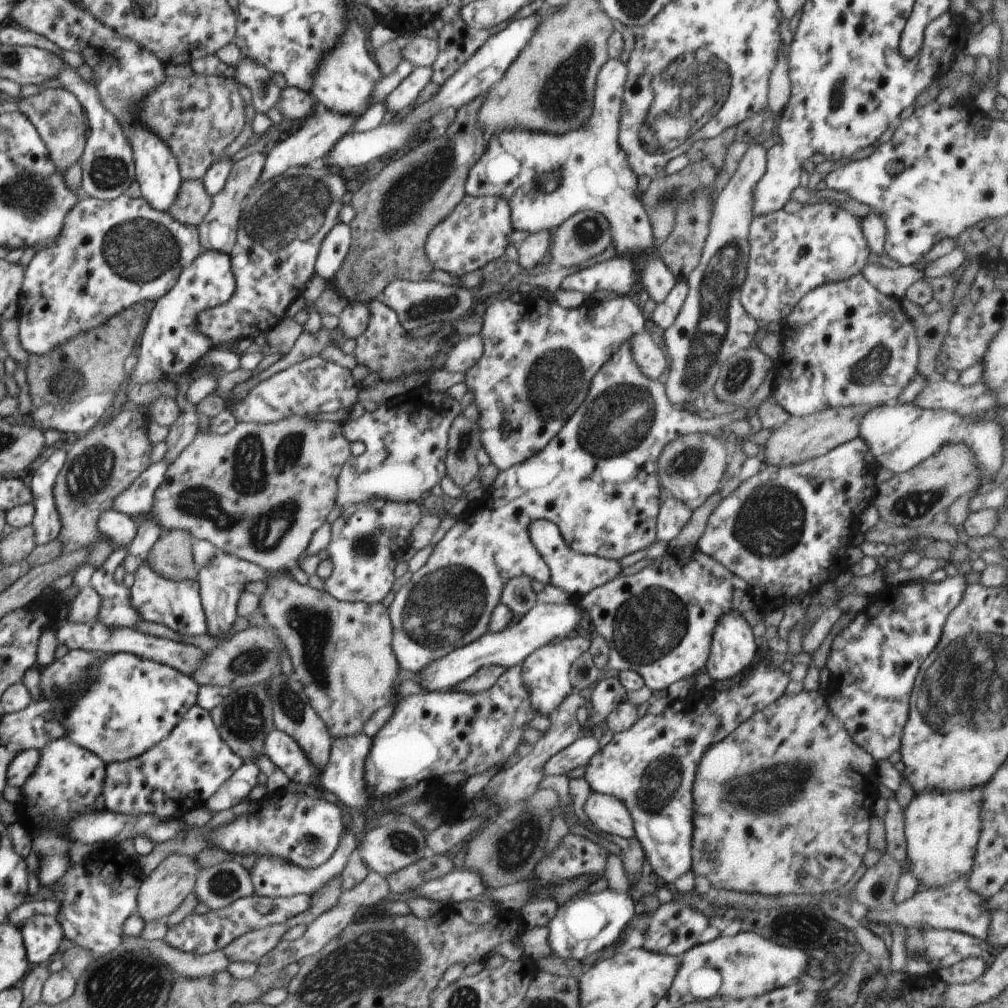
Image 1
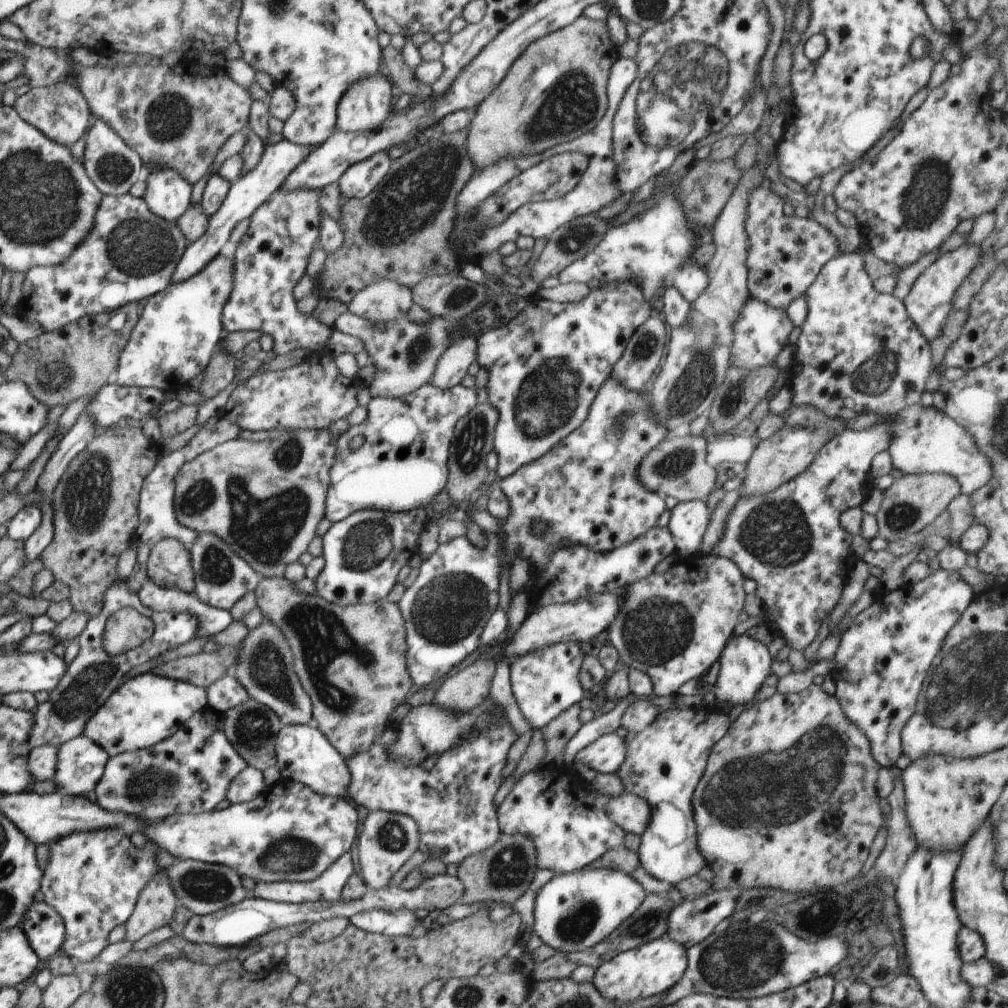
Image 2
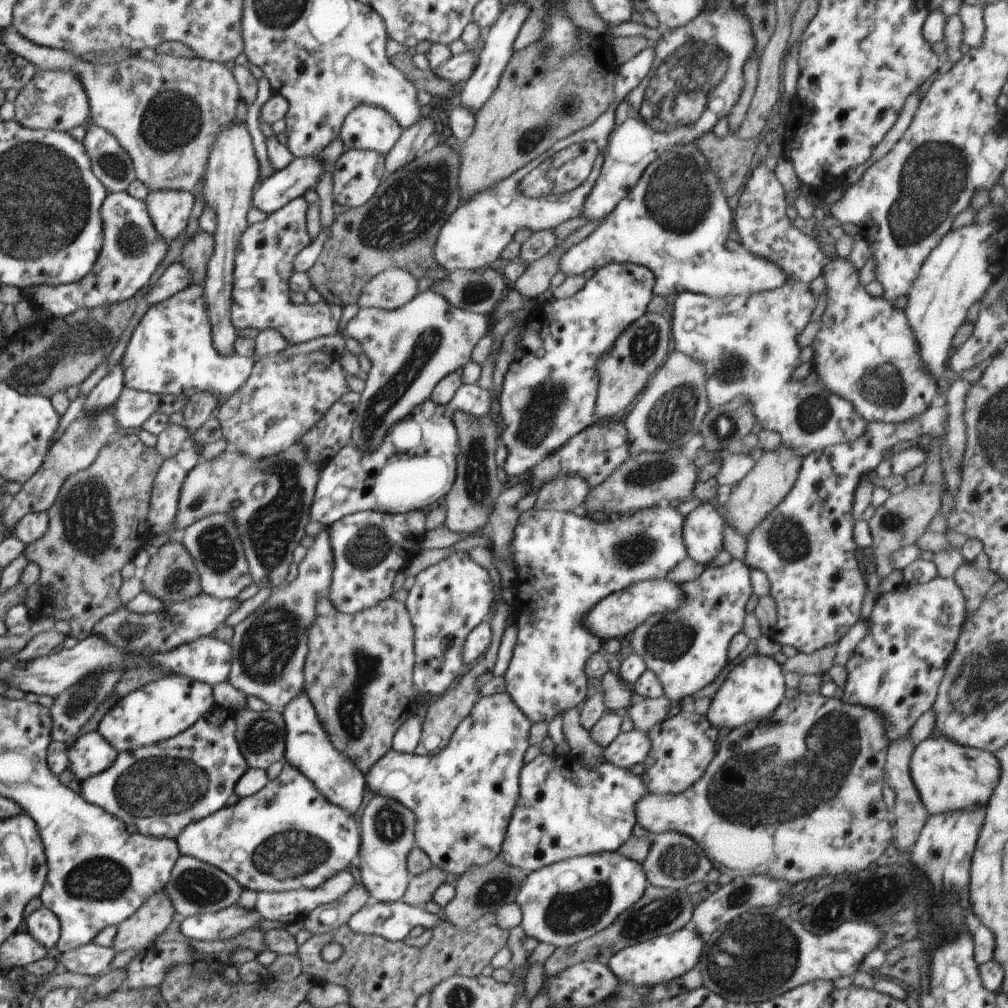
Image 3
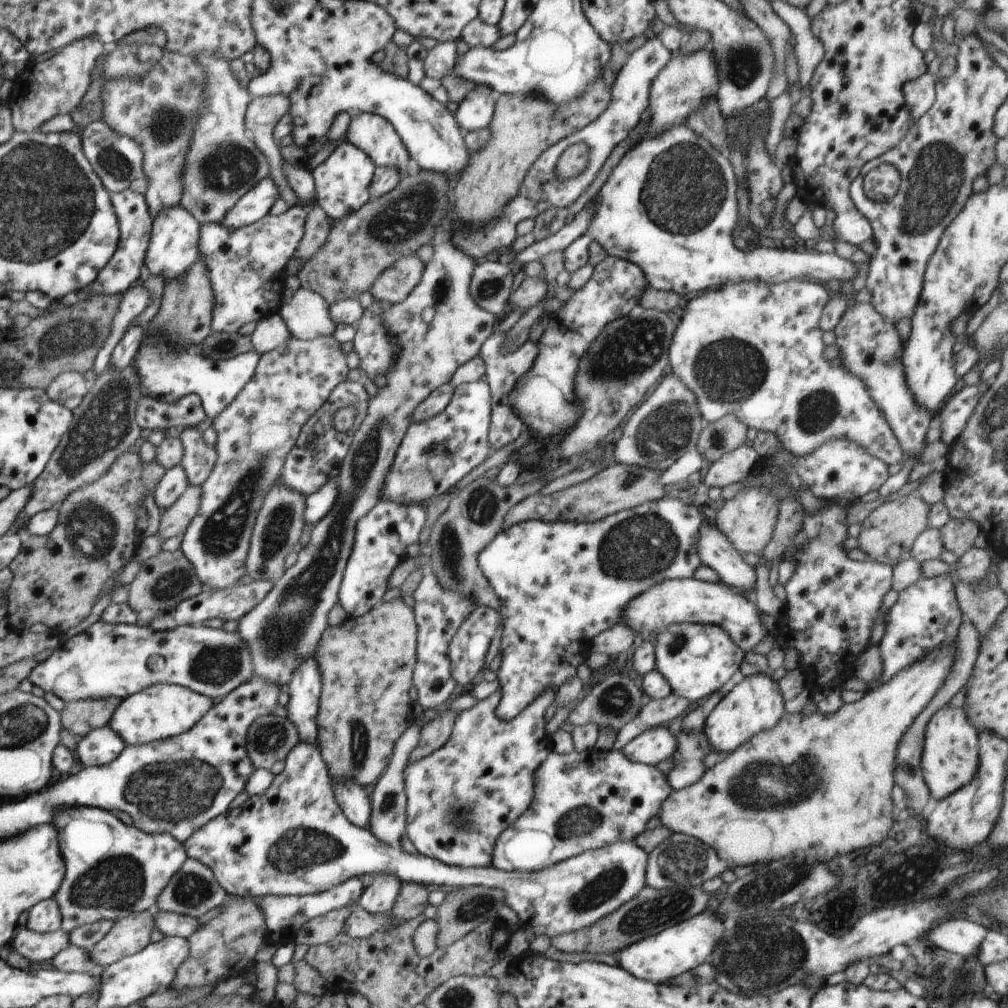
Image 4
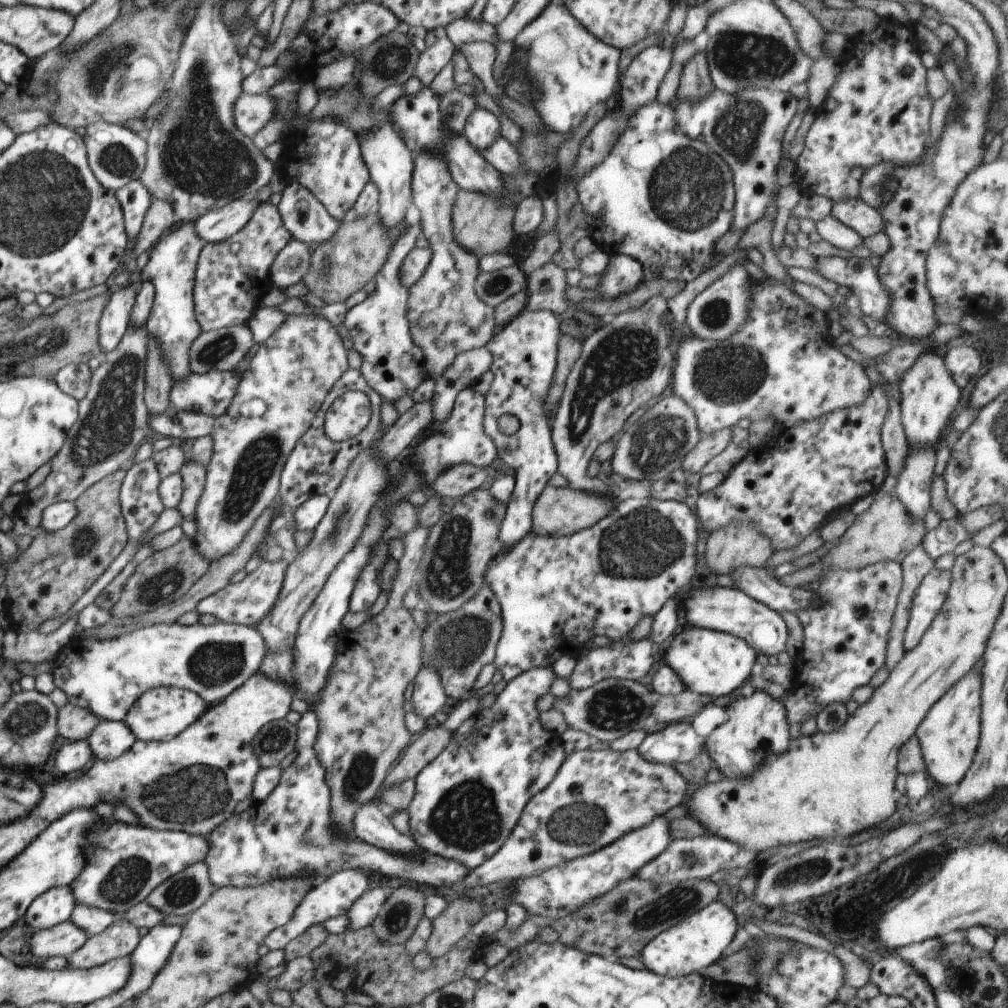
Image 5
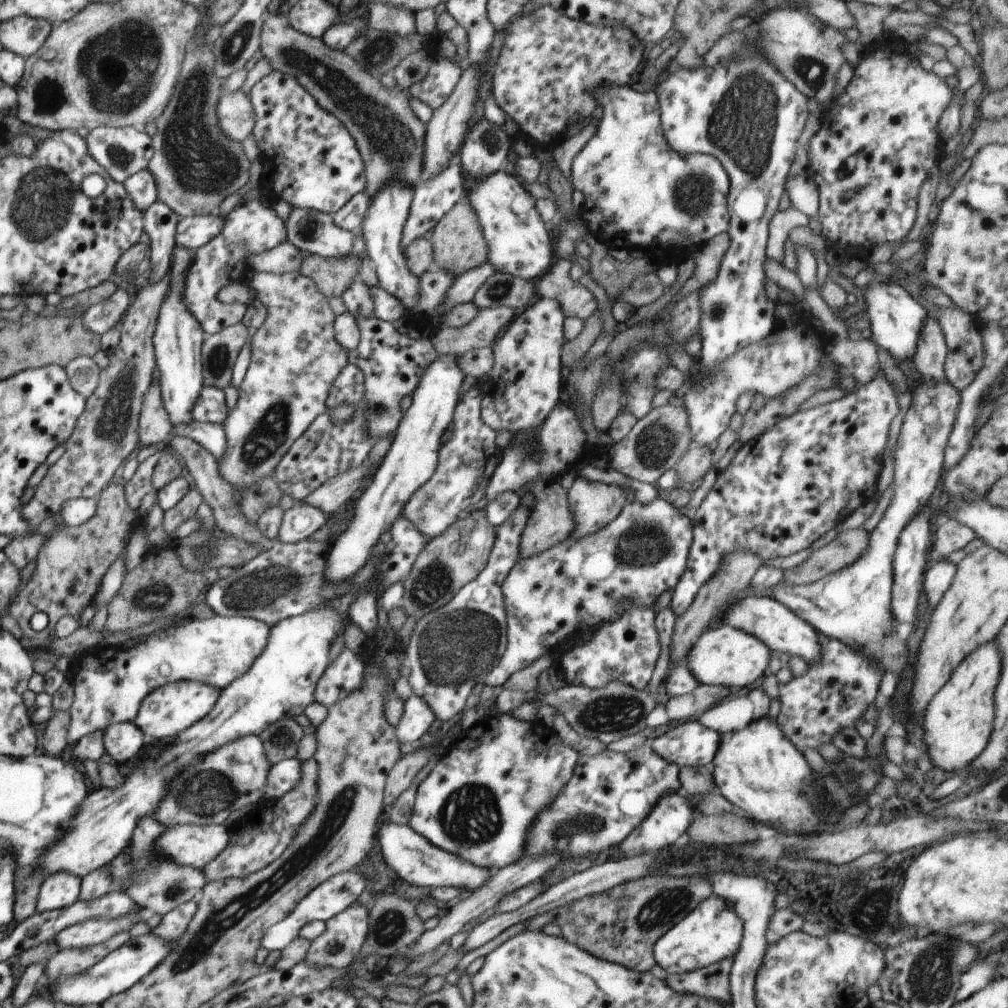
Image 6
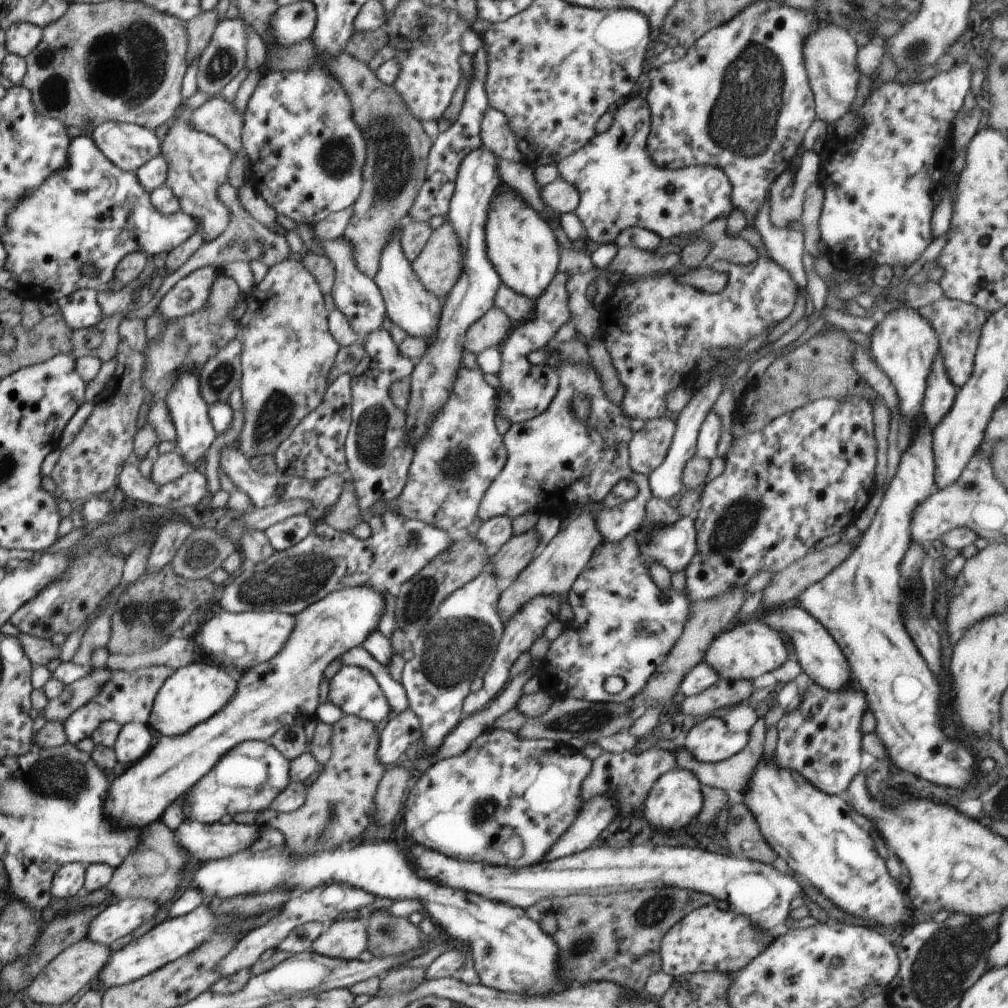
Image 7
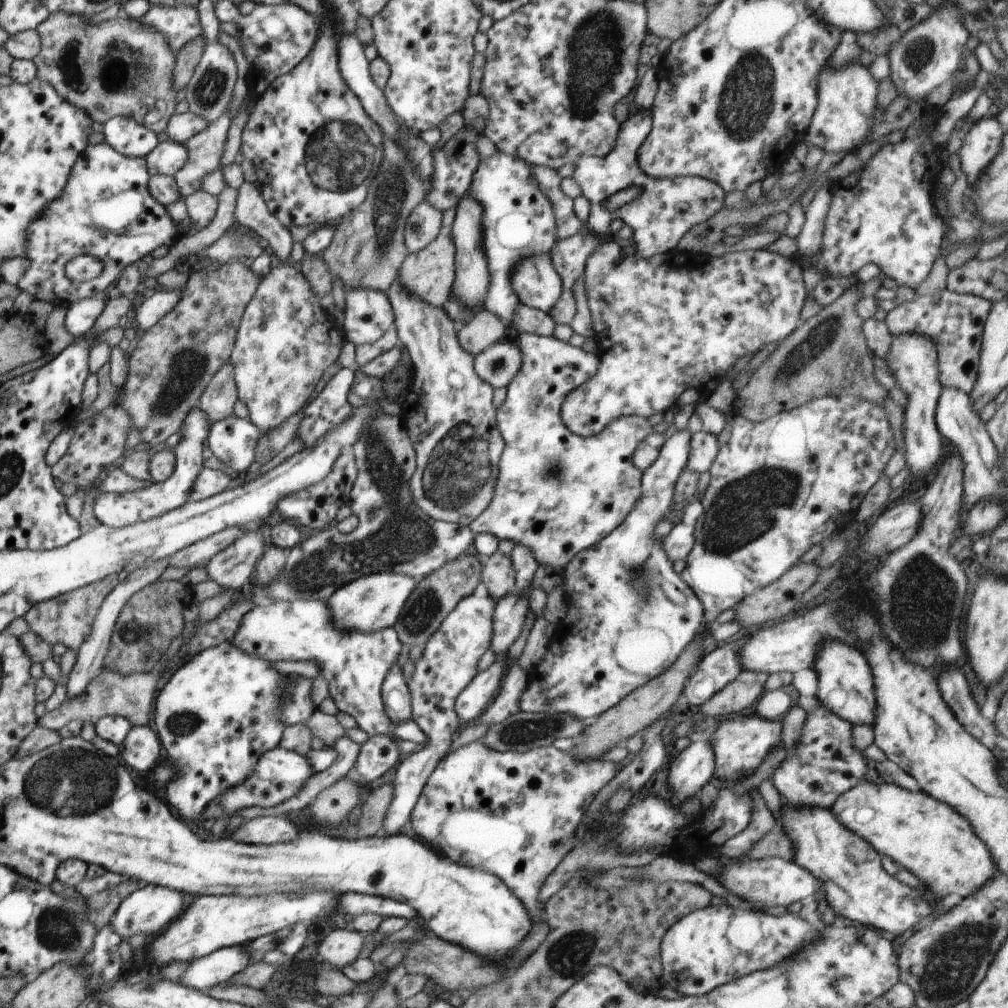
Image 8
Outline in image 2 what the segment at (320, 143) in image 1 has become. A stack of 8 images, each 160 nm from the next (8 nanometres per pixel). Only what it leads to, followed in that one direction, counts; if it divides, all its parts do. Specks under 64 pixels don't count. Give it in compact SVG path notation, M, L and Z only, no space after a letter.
M282 139L276 144L265 146L260 162L251 171L232 182L220 208L209 216L208 226L204 234L187 246L185 253L175 266L171 283L182 282L193 277L199 270L202 270L205 264L218 256L220 248L228 242L234 226L244 218L248 218L263 202L266 202L266 199L276 189L282 188L288 175L318 147L316 145L299 145L290 142L288 139Z

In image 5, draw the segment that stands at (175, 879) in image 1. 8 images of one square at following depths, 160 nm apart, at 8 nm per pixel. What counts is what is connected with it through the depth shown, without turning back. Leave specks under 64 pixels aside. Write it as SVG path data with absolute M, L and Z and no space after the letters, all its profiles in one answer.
M116 917L106 930L88 937L86 942L68 957L69 966L89 969L132 955L141 941L138 929L124 917Z

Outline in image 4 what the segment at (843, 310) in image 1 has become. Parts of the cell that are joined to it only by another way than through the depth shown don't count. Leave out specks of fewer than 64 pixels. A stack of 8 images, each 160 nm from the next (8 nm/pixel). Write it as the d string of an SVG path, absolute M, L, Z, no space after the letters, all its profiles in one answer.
M855 302L848 305L833 330L836 335L835 343L842 357L841 366L862 381L868 394L888 421L906 458L916 454L914 460L917 463L921 452L925 449L926 432L933 426L935 414L918 404L906 382L901 361L906 341L903 344L895 324L883 317L871 302Z

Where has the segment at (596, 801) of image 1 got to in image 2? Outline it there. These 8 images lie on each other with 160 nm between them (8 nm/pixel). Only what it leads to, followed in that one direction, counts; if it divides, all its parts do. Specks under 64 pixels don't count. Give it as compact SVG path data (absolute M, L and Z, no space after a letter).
M624 791L610 797L605 804L606 814L625 833L641 835L651 817L650 804L643 798Z

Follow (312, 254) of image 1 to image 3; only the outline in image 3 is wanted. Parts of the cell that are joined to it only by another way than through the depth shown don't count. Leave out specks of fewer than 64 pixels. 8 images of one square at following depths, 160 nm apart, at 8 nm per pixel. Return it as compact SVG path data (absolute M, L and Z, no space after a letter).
M306 196L296 197L277 211L269 213L264 221L248 225L245 233L241 236L235 252L231 294L231 321L237 332L244 329L256 329L257 331L274 329L279 331L288 345L300 344L300 342L308 342L314 338L320 338L320 336L336 334L343 307L332 306L330 303L322 301L314 304L296 305L290 300L289 280L294 274L294 258L311 243L306 231L308 200L309 198Z

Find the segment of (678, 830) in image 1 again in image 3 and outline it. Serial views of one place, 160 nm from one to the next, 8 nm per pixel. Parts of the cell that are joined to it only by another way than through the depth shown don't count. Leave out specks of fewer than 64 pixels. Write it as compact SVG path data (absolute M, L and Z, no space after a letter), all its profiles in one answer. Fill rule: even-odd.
M684 711L653 726L647 731L651 745L648 756L643 760L645 769L639 776L646 790L656 795L677 795L698 782L715 757L718 731L706 715ZM678 831L652 834L649 853L641 865L650 885L683 890L693 882L705 881L706 875L713 868L702 847L693 838Z

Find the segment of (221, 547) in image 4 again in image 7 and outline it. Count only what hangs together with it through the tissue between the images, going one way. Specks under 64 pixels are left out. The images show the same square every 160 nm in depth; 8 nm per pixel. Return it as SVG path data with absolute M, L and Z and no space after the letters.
M289 257L268 269L264 279L246 296L247 309L239 325L243 340L241 356L242 409L244 425L239 436L239 451L246 460L254 456L272 455L298 423L316 410L325 397L328 374L334 366L340 345L329 329L329 311L324 305L324 294L317 280L299 261Z

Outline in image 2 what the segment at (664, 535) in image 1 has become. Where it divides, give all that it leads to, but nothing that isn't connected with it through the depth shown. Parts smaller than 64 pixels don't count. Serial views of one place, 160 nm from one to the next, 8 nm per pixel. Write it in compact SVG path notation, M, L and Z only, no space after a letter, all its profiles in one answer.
M680 501L671 509L666 528L681 557L701 554L700 544L709 522L709 511L704 501Z

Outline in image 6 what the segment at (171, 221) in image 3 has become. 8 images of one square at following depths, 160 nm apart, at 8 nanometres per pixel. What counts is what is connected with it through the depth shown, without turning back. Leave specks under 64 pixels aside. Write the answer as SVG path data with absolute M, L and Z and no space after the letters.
M175 246L172 252L172 262L170 264L170 288L168 294L162 302L158 314L158 322L153 335L154 351L156 356L156 374L159 375L159 386L162 396L164 410L168 412L168 418L172 426L188 426L196 422L192 416L194 402L200 396L200 390L203 388L202 375L202 344L206 338L198 320L190 314L182 300L184 292L184 282L190 258L193 252L186 248Z

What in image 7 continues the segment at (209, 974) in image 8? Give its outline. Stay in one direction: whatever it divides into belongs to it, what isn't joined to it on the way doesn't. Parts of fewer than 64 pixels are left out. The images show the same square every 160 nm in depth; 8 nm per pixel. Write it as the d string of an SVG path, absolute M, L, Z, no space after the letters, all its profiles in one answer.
M340 882L326 883L319 887L314 887L312 890L304 891L296 898L290 899L280 910L280 912L272 917L267 923L262 926L252 929L239 943L231 950L217 966L217 971L220 977L225 977L234 974L237 970L242 970L246 967L252 967L268 950L268 948L276 949L279 944L298 926L307 922L318 921L325 925L344 918L350 912L358 912L360 908L368 906L374 902L375 896L362 890L354 888L349 884L340 884Z

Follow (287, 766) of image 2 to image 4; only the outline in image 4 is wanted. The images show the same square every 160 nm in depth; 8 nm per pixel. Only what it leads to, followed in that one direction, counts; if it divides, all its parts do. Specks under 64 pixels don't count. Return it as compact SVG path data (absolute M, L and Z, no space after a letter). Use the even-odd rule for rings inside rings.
M315 652L295 671L289 684L287 717L297 727L300 743L318 744L317 714L321 697L322 679ZM352 779L333 782L335 801L342 809L344 816L356 826L366 826L369 830L369 814L371 813L370 796L365 786Z

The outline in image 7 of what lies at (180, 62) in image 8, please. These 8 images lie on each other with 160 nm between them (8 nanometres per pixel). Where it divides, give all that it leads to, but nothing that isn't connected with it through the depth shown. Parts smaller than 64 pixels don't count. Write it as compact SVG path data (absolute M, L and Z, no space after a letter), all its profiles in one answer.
M216 8L209 11L200 11L198 16L191 18L187 22L186 29L189 40L189 45L187 46L187 64L195 56L202 54L203 50L208 46L218 23Z

